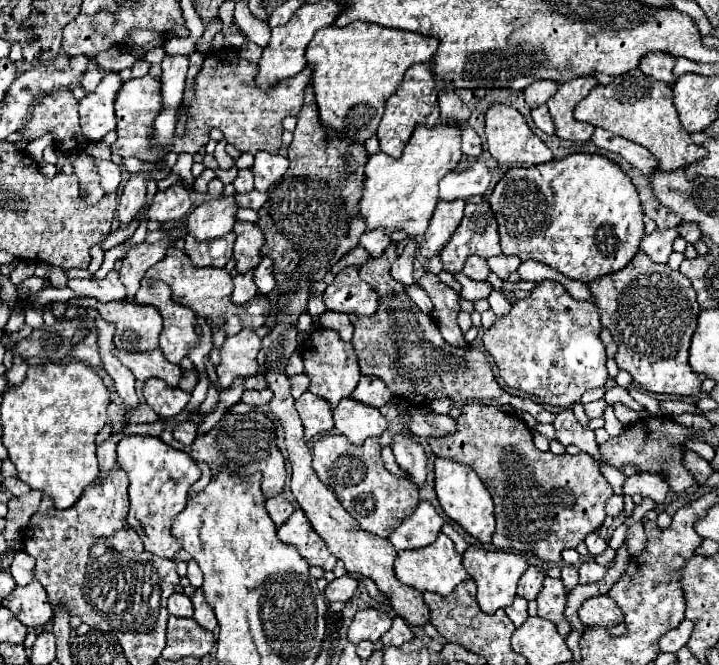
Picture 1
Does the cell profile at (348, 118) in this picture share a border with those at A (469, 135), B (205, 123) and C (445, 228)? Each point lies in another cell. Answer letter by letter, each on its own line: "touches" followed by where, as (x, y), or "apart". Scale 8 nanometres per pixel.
A: apart
B: touches (311, 73)
C: apart

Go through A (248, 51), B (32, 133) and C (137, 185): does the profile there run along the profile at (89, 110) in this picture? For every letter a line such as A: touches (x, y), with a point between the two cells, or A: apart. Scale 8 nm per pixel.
A: apart
B: touches (80, 124)
C: apart

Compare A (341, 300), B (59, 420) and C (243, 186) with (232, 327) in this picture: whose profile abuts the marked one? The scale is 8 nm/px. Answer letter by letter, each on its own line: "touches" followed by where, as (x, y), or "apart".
A: apart
B: apart
C: apart

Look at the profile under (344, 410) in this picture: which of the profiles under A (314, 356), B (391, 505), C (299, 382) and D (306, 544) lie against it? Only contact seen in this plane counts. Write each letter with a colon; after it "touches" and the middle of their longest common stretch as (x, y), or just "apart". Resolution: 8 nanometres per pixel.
A: touches (340, 400)
B: touches (354, 443)
C: apart
D: apart

